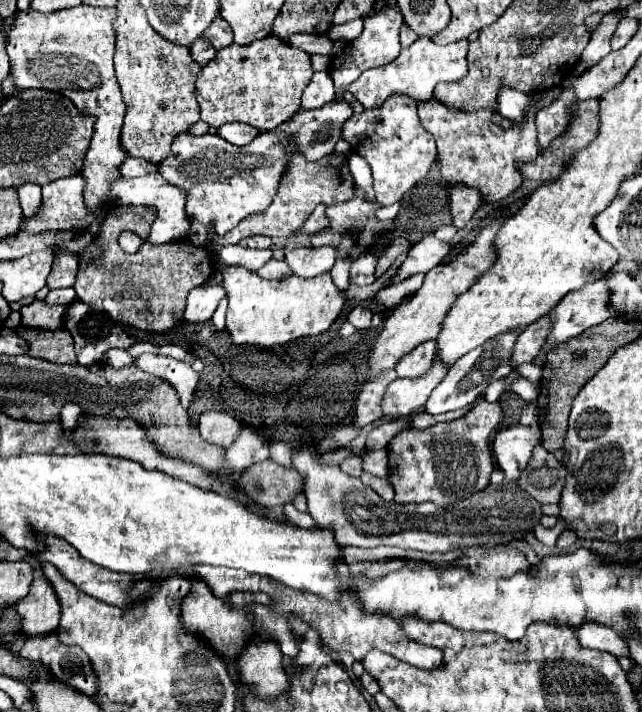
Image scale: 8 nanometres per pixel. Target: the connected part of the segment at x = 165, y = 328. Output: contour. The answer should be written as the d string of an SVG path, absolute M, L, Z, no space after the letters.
M111 204L109 214L101 224L101 232L93 240L101 250L97 258L89 252L81 254L75 292L77 298L89 304L95 312L105 312L113 320L125 326L133 326L147 332L169 332L183 320L187 292L191 288L207 284L217 272L217 252L207 246L197 246L189 238L171 240L163 244L143 242L137 254L125 254L117 238L121 230L133 230L143 240L149 238L149 230L157 218L153 206L119 206Z

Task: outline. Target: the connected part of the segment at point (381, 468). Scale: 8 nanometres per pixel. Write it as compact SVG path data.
M385 452L365 454L365 472L371 472L373 476L385 476L387 474L387 454Z

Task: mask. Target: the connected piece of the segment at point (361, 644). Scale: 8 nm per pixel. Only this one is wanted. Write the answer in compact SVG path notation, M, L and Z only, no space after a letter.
M311 596L311 612L315 612L315 630L319 632L323 644L327 644L335 652L349 652L355 660L363 660L369 650L381 650L421 670L439 668L443 664L443 652L411 640L397 620L391 620L387 616L363 616L363 612L359 612L359 608L351 604L351 600L343 600L343 604L327 604L327 600Z

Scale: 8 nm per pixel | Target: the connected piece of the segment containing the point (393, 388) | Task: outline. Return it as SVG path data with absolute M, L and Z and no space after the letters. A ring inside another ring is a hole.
M435 354L431 368L417 378L397 378L387 388L383 398L383 414L385 416L407 416L411 410L423 406L433 392L433 388L443 380L449 372L449 366Z

